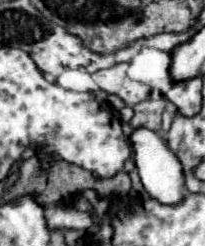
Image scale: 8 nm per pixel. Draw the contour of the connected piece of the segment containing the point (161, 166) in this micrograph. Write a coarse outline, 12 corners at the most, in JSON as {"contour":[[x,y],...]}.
{"contour":[[134,129],[144,191],[162,205],[186,195],[182,165],[164,139]]}

